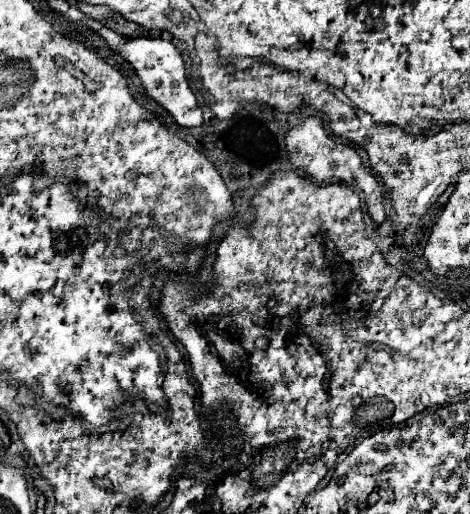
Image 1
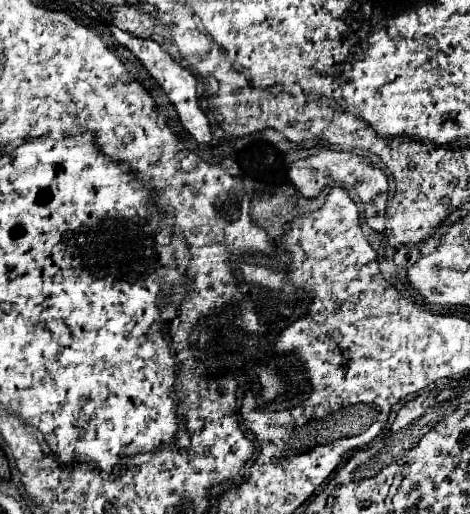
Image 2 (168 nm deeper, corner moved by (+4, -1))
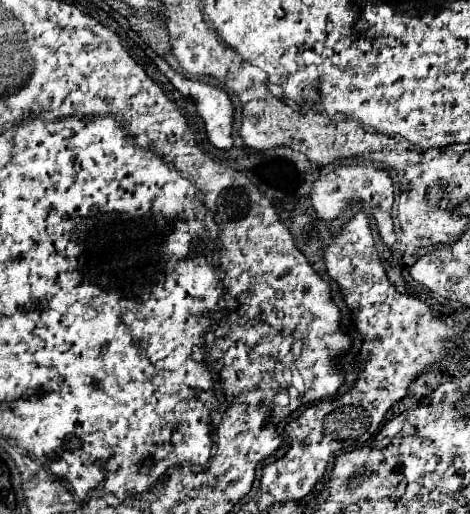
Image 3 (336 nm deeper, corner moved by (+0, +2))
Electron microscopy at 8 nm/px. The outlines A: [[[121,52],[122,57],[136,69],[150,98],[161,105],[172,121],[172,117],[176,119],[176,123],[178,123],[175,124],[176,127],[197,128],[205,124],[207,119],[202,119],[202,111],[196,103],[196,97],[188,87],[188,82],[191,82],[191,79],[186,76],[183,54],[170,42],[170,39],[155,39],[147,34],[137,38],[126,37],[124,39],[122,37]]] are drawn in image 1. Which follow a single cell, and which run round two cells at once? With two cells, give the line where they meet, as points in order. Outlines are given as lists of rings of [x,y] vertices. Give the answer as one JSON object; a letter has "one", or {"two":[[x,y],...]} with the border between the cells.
{"A":"one"}

